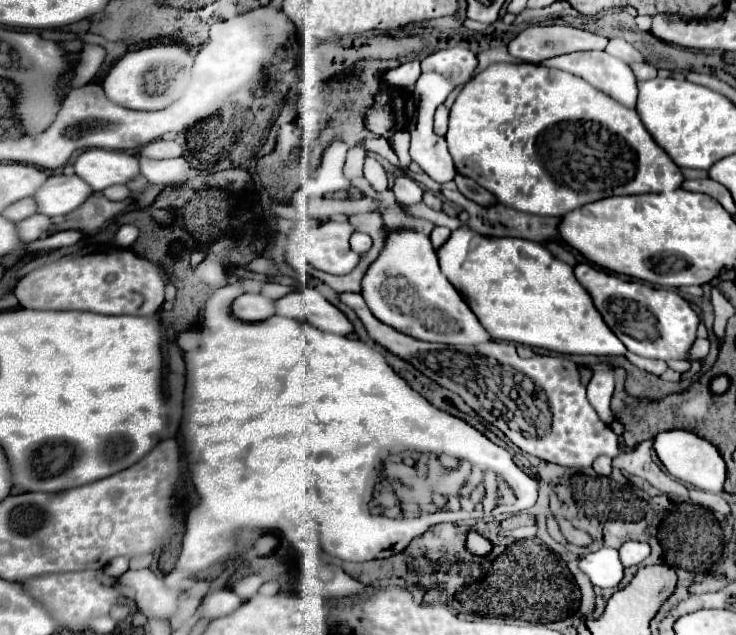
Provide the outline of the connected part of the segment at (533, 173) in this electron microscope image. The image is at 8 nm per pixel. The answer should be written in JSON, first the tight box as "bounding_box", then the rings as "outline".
{"bounding_box":[445,62,685,216],"outline":[[[497,62],[479,72],[471,82],[463,86],[459,96],[455,98],[451,112],[449,112],[449,130],[445,134],[445,140],[449,144],[449,154],[455,162],[455,168],[459,174],[469,176],[475,180],[479,186],[489,190],[503,206],[509,206],[519,212],[533,212],[539,216],[565,216],[567,212],[589,204],[589,196],[595,200],[611,198],[611,196],[627,196],[627,194],[649,194],[649,192],[667,192],[667,190],[677,190],[681,188],[681,182],[685,182],[683,172],[679,166],[673,164],[669,154],[651,138],[647,128],[643,126],[637,110],[625,108],[623,104],[615,102],[601,90],[593,88],[585,80],[557,70],[557,68],[547,68],[547,66],[537,66],[537,64],[527,64],[527,62]]]}

